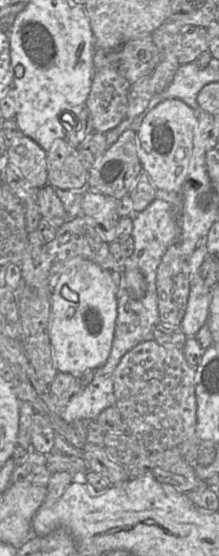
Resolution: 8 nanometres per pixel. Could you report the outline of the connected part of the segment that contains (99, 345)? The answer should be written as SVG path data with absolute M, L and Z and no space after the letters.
M74 257L68 260L63 268L62 273L59 275L51 275L50 276L50 300L51 300L51 309L50 309L50 317L48 323L48 332L50 343L52 346L52 351L55 359L55 365L58 372L70 373L77 378L87 370L96 370L97 368L103 366L107 361L112 347L112 341L114 338L114 330L117 318L117 296L116 296L116 286L110 276L110 274L104 271L100 266L89 261L82 257Z

